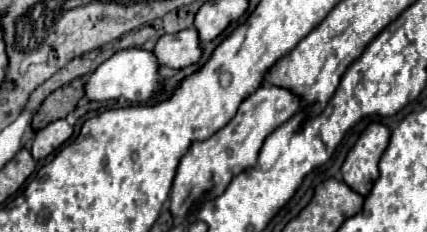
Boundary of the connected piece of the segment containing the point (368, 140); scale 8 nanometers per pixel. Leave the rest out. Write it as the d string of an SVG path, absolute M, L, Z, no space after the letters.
M371 122L361 136L357 138L355 146L349 150L341 174L345 184L359 192L361 196L367 196L373 188L375 180L379 178L379 160L389 144L389 130L381 122Z

